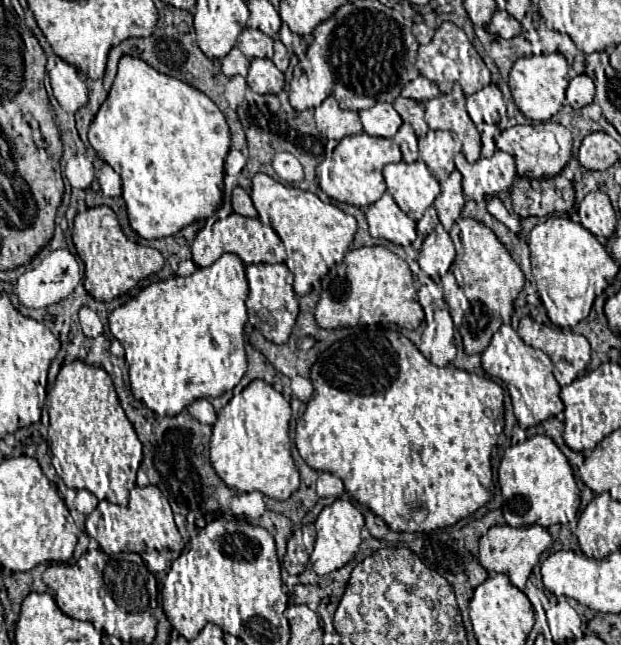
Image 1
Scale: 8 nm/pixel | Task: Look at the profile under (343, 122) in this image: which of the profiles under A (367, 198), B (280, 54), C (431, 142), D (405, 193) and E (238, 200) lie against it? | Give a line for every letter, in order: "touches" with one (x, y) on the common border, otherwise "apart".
A: touches (351, 135)
B: apart
C: apart
D: apart
E: apart

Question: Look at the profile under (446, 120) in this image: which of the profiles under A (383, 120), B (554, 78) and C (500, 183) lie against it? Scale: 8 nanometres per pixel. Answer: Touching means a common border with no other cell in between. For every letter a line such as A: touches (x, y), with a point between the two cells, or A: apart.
A: apart
B: apart
C: touches (467, 159)

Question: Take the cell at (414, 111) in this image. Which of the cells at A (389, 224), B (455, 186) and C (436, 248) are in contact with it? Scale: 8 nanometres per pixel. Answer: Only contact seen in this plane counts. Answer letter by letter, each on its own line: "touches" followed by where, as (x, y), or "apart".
A: apart
B: apart
C: apart

